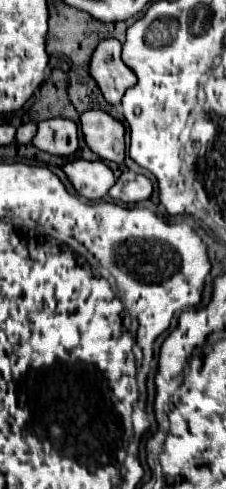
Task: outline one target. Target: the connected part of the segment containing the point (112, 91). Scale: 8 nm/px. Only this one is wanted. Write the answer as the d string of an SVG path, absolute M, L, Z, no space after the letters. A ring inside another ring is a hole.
M106 37L98 43L90 57L90 75L96 79L104 99L118 105L124 91L136 83L136 75L120 59L122 43L118 39Z

